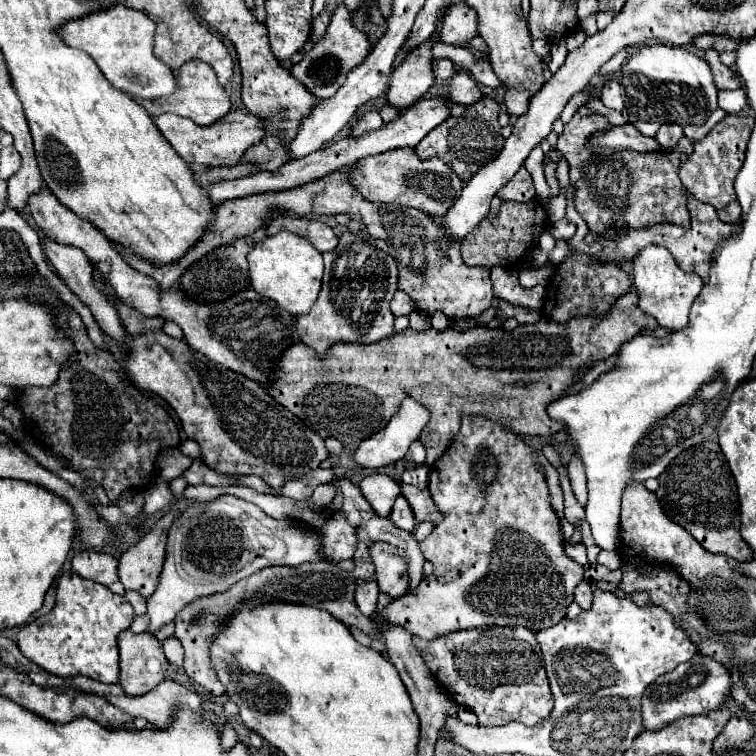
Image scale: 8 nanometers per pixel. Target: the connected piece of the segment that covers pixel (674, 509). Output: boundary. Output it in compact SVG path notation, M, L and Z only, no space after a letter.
M704 441L696 447L690 447L686 451L682 451L666 469L664 473L658 477L660 487L656 491L658 501L664 509L664 513L676 521L678 525L682 525L696 541L700 541L700 545L706 547L706 551L710 553L722 553L726 557L732 557L736 561L748 561L754 559L752 549L748 547L748 543L740 537L740 505L738 505L738 493L736 493L736 485L734 485L734 477L728 469L726 457L720 451L720 445L716 441Z

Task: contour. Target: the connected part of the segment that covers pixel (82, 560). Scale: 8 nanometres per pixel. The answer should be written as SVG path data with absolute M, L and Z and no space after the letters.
M80 551L72 559L72 571L76 571L84 579L106 585L112 593L124 595L124 587L118 579L118 559L114 559L110 553Z

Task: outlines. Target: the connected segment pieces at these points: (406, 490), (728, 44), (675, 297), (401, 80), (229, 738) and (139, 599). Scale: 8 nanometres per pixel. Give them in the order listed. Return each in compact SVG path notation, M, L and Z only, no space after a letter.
M402 485L402 495L410 503L416 521L432 521L432 523L440 521L440 513L438 513L428 489L416 489L412 485Z
M714 35L714 51L718 51L718 53L724 53L724 51L730 51L730 49L736 49L736 45L738 45L738 41L734 41L734 39L728 39L728 37L716 37Z
M648 245L634 261L634 285L640 295L640 309L644 313L650 313L660 327L668 331L680 331L688 325L688 315L690 315L690 305L700 293L702 285L700 277L696 273L684 273L668 249L660 245Z
M422 43L418 51L412 51L398 69L392 73L392 81L388 87L388 103L406 109L414 105L434 83L432 73L432 53L430 43Z
M228 723L224 724L222 735L221 735L221 745L224 750L231 749L238 741L237 734L233 727Z
M126 591L124 595L128 599L128 603L134 607L136 615L144 615L146 613L146 599L138 593L138 591Z

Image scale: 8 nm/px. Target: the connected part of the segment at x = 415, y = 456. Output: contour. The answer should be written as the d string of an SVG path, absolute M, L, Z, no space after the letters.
M414 441L412 445L410 445L410 449L408 449L408 455L406 455L406 459L412 459L416 464L425 463L426 451L420 443L420 441Z

